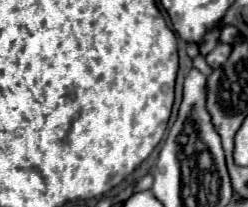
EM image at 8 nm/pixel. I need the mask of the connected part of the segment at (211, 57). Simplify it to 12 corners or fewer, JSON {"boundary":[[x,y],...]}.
{"boundary":[[219,44],[205,56],[211,68],[229,58],[231,44]]}

